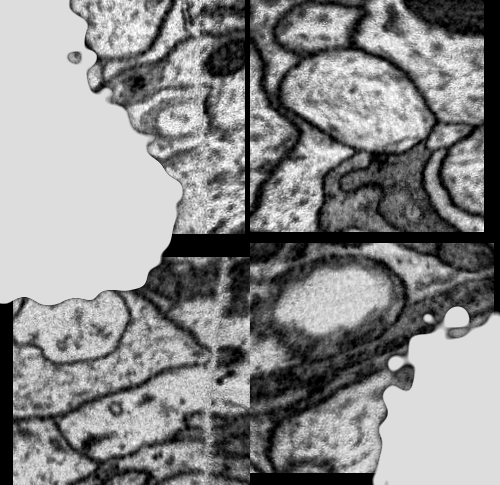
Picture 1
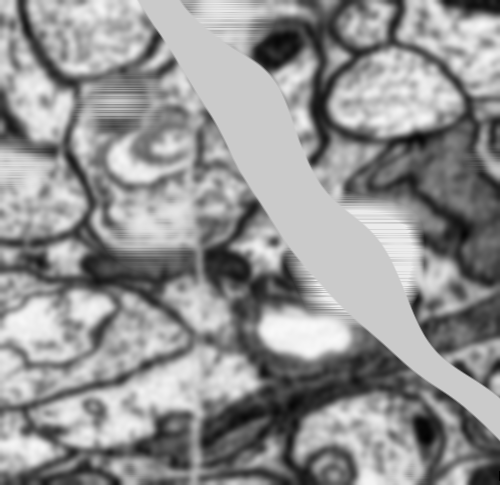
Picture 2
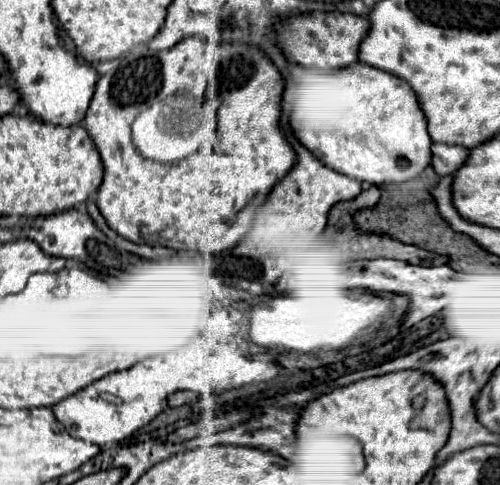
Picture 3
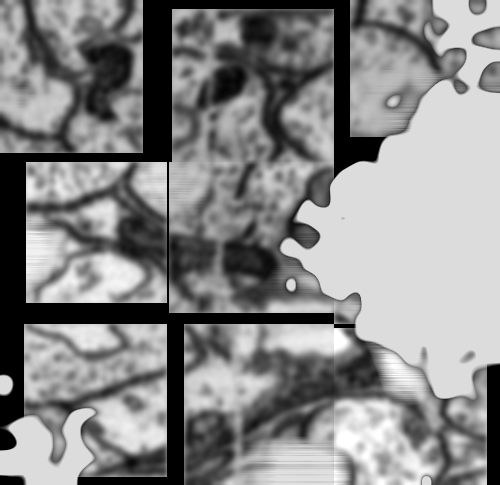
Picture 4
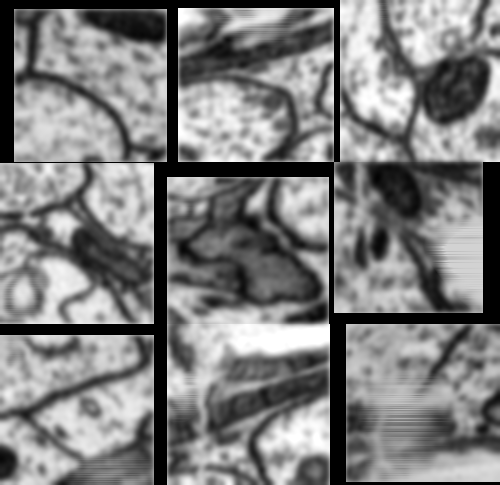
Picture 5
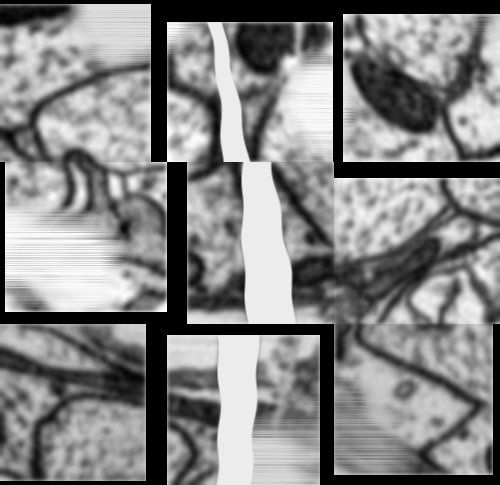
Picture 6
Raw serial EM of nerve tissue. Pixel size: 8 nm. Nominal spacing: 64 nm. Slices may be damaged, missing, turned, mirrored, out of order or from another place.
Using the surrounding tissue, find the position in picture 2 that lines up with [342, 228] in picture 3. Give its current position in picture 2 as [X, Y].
[364, 198]

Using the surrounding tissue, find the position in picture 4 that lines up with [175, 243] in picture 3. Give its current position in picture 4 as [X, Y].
[190, 233]

